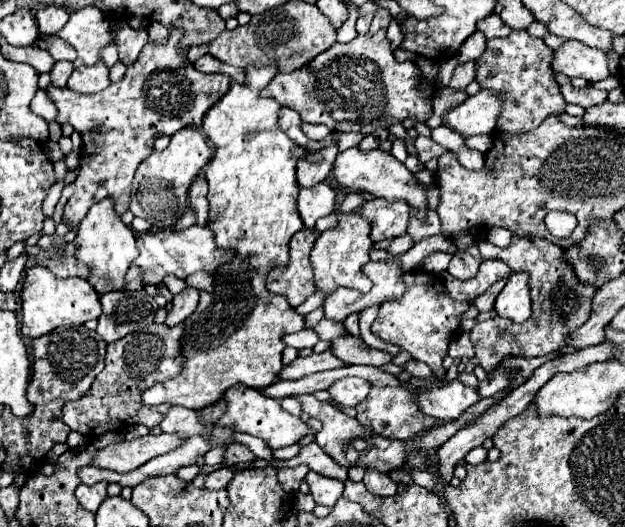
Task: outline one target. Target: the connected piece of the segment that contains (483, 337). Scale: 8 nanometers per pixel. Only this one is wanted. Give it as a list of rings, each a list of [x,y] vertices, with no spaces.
[[[512,237],[512,243],[506,249],[498,249],[490,241],[480,241],[478,249],[482,259],[502,259],[512,271],[528,271],[528,283],[532,289],[530,319],[524,323],[514,323],[496,315],[484,323],[476,323],[476,327],[470,331],[476,357],[486,373],[490,373],[508,355],[538,357],[562,349],[566,345],[566,337],[588,321],[596,287],[582,283],[576,277],[572,265],[564,261],[564,251],[558,245],[552,245],[540,237]]]

